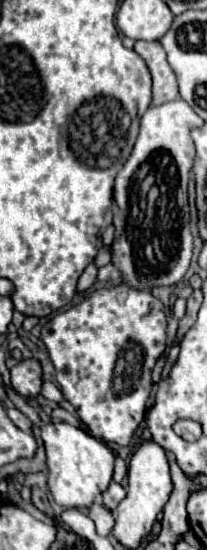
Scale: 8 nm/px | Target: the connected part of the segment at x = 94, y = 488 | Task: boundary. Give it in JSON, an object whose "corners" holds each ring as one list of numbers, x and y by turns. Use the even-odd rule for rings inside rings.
{"corners":[[49,422,41,426,41,438,45,442,49,478,47,486,53,500,63,508,89,508,113,479,115,456,105,442,93,438,81,428,67,422]]}

